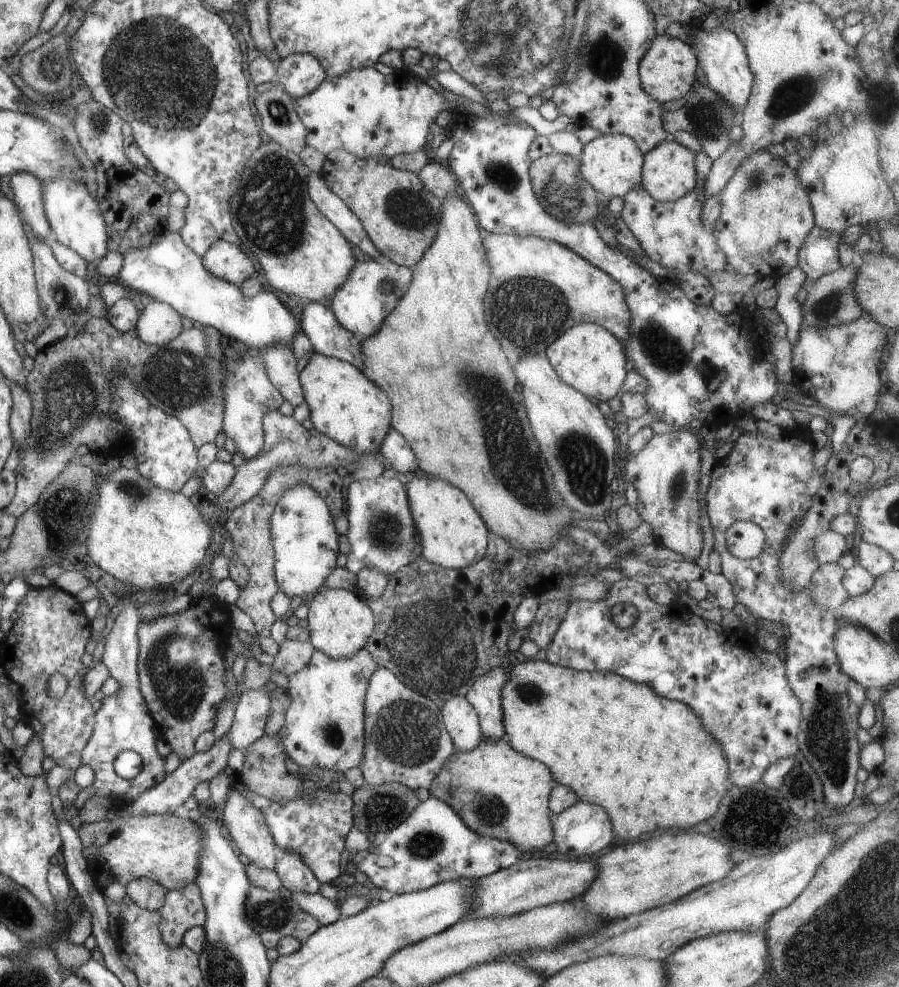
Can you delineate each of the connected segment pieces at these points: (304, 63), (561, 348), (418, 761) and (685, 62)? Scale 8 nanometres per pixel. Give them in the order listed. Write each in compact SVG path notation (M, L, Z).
M291 54L275 64L275 82L292 98L312 92L325 78L325 72L315 56Z
M575 324L553 340L543 355L563 384L577 390L585 398L595 398L601 402L618 395L627 372L621 341L597 324Z
M376 667L367 680L363 698L363 754L357 767L367 785L398 783L415 792L418 788L429 789L431 780L441 770L443 762L454 752L451 738L441 721L441 707L429 698L404 686L395 676L382 667Z
M663 33L661 36L656 36L651 42L651 46L639 62L638 76L641 89L661 105L678 100L687 94L695 82L694 71L696 66L697 60L695 60L689 45L683 44L681 40L671 38L671 36Z

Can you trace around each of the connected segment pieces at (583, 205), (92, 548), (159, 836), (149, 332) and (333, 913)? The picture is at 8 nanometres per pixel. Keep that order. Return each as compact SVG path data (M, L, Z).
M552 151L531 161L528 172L537 201L553 218L567 224L578 224L598 216L599 195L580 176L578 158Z
M120 467L99 476L94 492L97 502L89 520L87 552L103 572L128 582L134 591L179 583L205 557L211 528L180 491L159 490L135 469Z
M117 812L113 820L104 818L91 824L75 823L75 832L83 846L89 876L100 893L112 883L125 887L131 880L141 877L157 882L166 892L183 888L195 880L201 834L188 818Z
M147 302L134 324L144 344L161 345L173 340L181 330L179 314L163 302Z
M291 892L292 902L303 912L311 914L319 925L327 925L339 920L339 904L335 899L323 898L318 893L301 894L301 892Z

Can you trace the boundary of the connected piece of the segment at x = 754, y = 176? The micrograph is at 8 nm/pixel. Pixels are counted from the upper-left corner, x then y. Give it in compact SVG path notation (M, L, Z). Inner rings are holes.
M767 150L749 154L737 166L723 189L718 191L717 198L720 212L713 224L715 246L725 256L726 264L735 270L734 273L758 276L760 279L769 274L776 280L797 265L799 248L809 230L815 227L815 222L807 194L801 187L796 171L786 166L783 159L772 156Z

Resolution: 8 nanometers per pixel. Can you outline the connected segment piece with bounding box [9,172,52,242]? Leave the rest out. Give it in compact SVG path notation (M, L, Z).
M17 172L9 178L11 198L21 212L23 224L31 228L31 234L37 240L50 241L52 231L43 214L43 200L41 200L41 181L31 174Z

